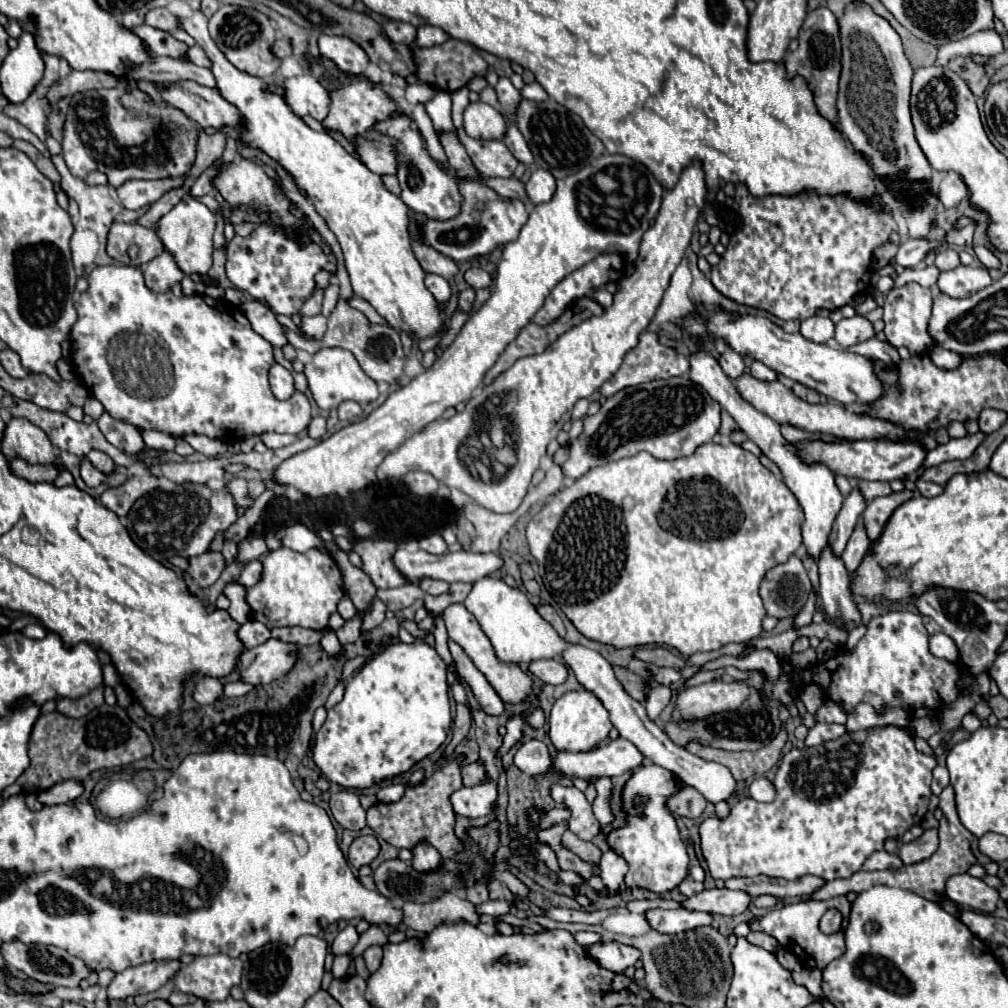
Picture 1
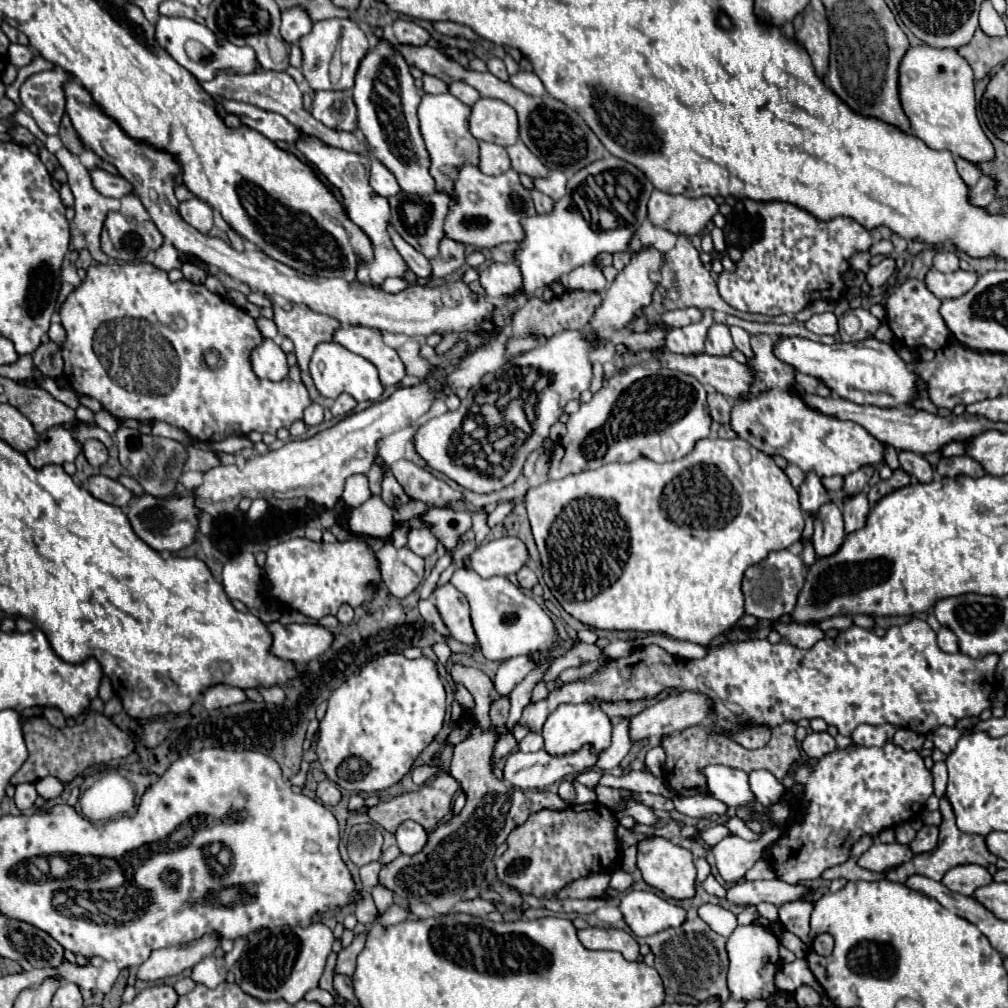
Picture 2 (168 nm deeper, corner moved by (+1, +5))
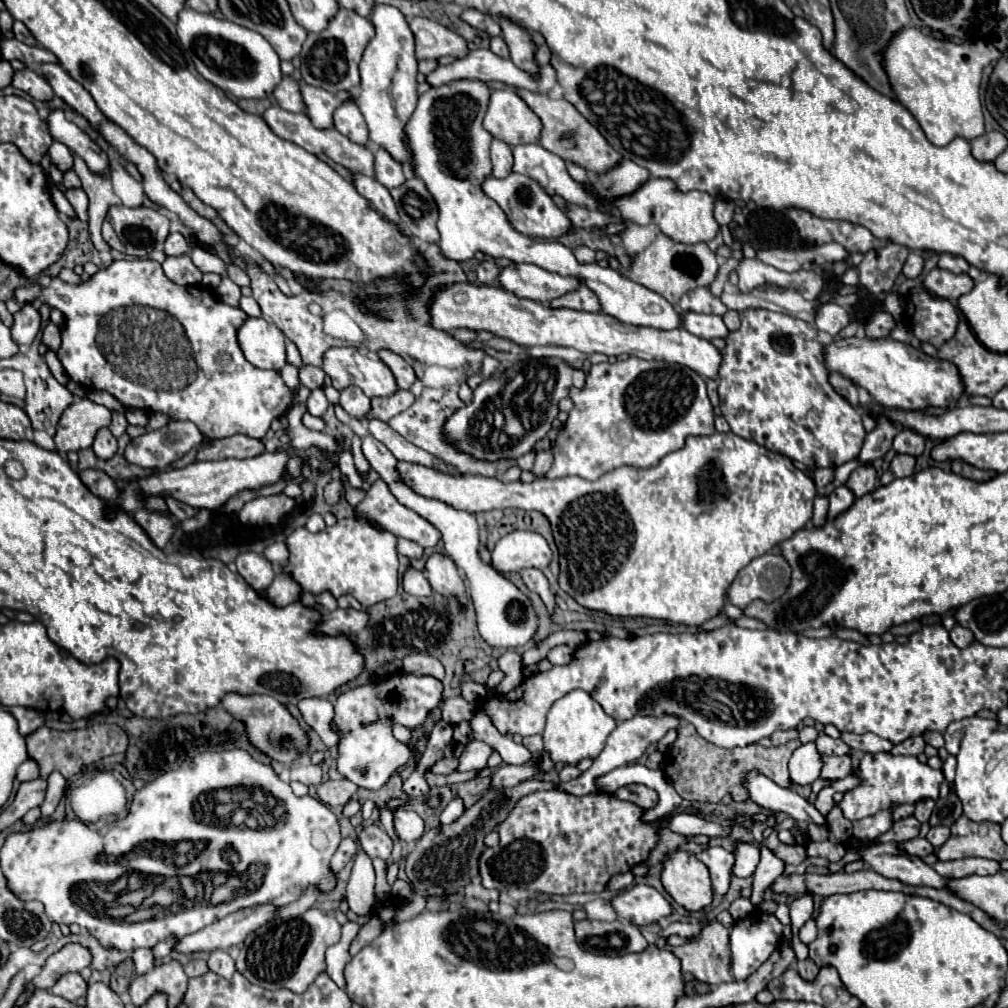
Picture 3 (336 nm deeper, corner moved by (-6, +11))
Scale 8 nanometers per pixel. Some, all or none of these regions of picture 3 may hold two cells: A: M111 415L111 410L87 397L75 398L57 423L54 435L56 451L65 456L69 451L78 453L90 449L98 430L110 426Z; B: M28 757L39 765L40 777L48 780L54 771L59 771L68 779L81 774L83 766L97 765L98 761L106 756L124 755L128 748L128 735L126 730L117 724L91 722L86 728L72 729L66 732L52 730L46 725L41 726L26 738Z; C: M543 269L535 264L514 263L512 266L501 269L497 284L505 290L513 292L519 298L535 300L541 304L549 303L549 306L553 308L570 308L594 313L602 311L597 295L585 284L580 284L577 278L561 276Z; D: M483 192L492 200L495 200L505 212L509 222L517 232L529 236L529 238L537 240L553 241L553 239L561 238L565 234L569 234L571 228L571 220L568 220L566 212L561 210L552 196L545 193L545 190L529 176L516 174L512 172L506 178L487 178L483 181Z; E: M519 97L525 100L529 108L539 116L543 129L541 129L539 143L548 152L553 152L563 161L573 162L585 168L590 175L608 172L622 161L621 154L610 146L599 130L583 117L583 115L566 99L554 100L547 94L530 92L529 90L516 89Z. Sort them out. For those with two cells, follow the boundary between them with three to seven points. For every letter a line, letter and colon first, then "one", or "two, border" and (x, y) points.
A: one
B: one
C: two, border (580, 284), (573, 291), (569, 291), (548, 302)
D: one
E: one

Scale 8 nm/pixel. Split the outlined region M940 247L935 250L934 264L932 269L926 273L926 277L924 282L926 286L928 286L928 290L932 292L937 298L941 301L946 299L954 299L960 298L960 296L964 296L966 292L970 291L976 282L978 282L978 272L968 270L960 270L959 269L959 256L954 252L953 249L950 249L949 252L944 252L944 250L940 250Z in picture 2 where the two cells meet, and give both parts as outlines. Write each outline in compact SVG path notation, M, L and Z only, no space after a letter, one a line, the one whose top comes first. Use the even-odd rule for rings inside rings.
M944 247L936 249L935 256L933 257L933 267L935 268L935 270L944 273L950 273L959 270L958 254L956 254L953 249L950 249L949 252L944 252L944 250L939 251L939 249L941 248Z
M934 267L926 273L924 282L928 290L941 301L960 298L970 291L978 282L978 272L968 270L956 270L950 273L939 272Z

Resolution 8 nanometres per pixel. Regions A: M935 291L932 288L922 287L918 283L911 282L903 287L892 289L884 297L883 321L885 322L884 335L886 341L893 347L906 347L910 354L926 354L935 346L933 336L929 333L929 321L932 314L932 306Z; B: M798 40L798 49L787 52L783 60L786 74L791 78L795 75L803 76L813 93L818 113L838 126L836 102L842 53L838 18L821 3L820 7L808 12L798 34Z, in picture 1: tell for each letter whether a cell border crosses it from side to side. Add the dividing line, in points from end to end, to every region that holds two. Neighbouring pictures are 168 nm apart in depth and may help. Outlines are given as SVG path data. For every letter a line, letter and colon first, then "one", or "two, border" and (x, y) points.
A: one
B: one

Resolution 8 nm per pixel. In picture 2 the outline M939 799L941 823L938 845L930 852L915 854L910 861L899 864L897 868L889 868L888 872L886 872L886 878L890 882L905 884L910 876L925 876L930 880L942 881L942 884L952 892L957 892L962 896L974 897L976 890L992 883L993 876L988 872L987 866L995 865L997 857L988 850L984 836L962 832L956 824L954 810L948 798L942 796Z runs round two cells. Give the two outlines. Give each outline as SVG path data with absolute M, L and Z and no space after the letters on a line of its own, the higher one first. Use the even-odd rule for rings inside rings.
M942 796L939 799L941 823L939 826L938 845L930 850L930 852L915 854L910 861L899 864L897 868L889 868L888 872L886 872L886 878L890 882L905 884L910 876L915 875L925 876L925 878L930 878L930 880L942 881L944 874L954 868L954 866L976 864L977 866L987 867L988 865L995 865L997 862L997 857L988 850L985 844L985 837L981 836L981 834L962 832L956 824L954 810L948 798Z
M963 864L948 870L942 877L942 884L952 892L957 892L962 896L974 897L976 890L992 883L992 877L987 867Z

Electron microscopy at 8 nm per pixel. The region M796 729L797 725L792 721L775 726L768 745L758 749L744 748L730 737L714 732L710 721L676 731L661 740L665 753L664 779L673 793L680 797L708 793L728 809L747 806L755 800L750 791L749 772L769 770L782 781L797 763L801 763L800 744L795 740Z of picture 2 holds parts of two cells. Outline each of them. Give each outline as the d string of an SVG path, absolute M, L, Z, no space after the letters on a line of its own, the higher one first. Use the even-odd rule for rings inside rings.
M710 721L690 726L686 730L676 731L661 740L661 747L665 753L664 779L673 793L680 797L707 793L701 769L710 764L728 766L746 773L760 769L769 770L778 780L782 781L786 775L792 772L793 767L802 761L800 744L795 740L796 729L797 725L792 721L775 726L768 745L758 749L744 748L730 737L714 732Z
M720 764L703 766L707 793L724 803L728 809L747 806L755 800L748 781L748 773Z

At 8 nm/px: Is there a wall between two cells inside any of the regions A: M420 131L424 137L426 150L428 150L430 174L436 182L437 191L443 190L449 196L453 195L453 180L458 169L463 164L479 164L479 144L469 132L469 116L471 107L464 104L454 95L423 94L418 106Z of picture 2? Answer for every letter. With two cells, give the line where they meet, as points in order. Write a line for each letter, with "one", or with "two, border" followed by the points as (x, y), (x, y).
A: one

